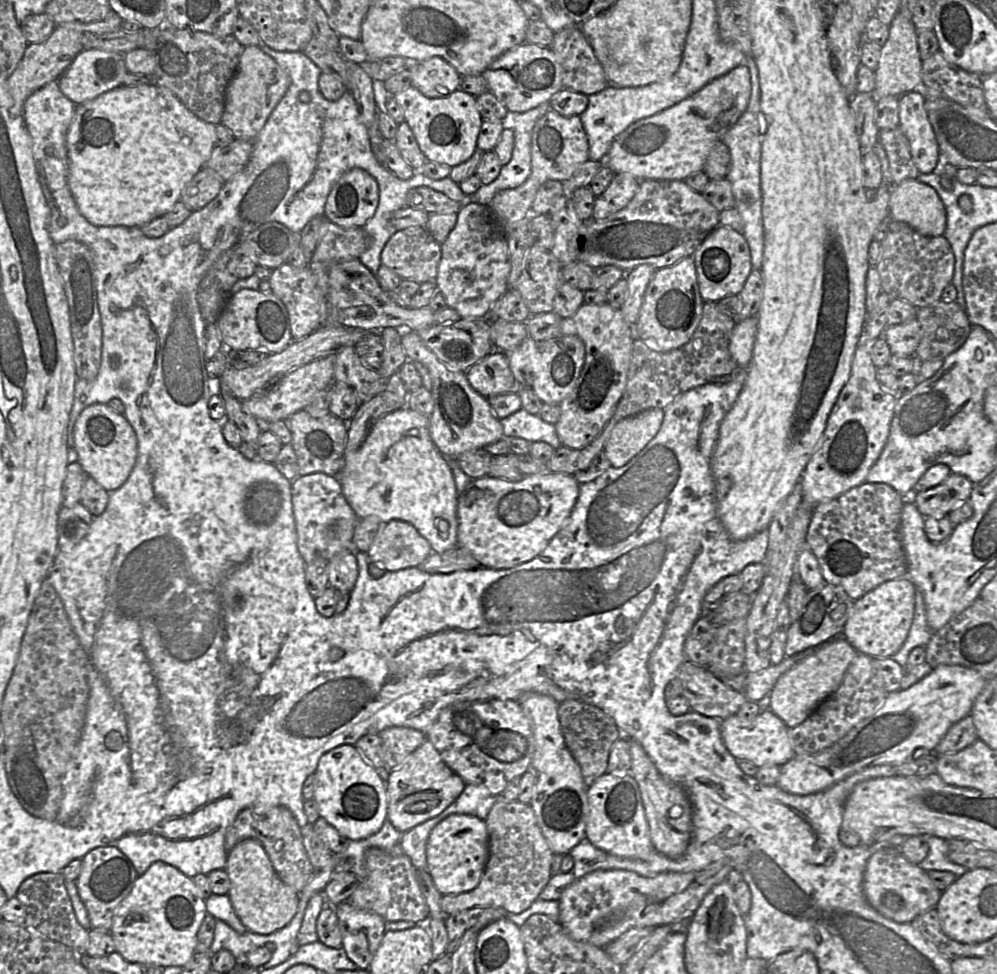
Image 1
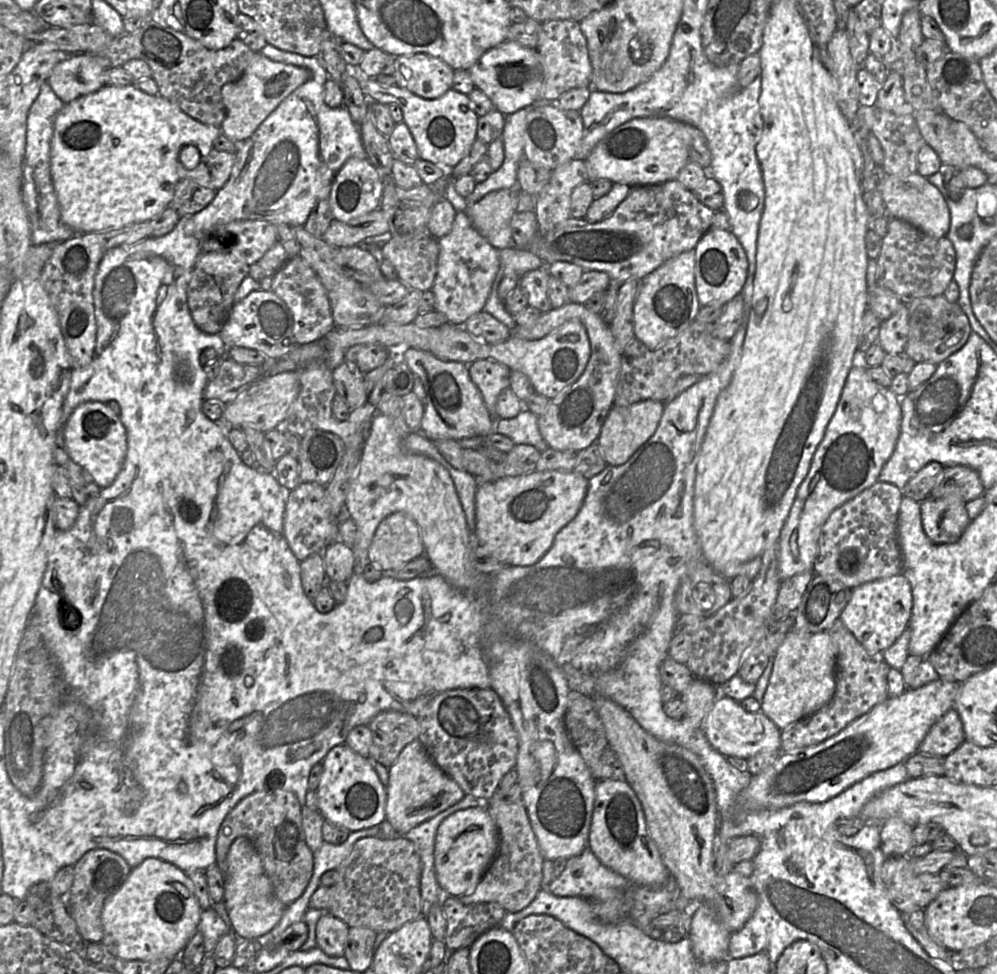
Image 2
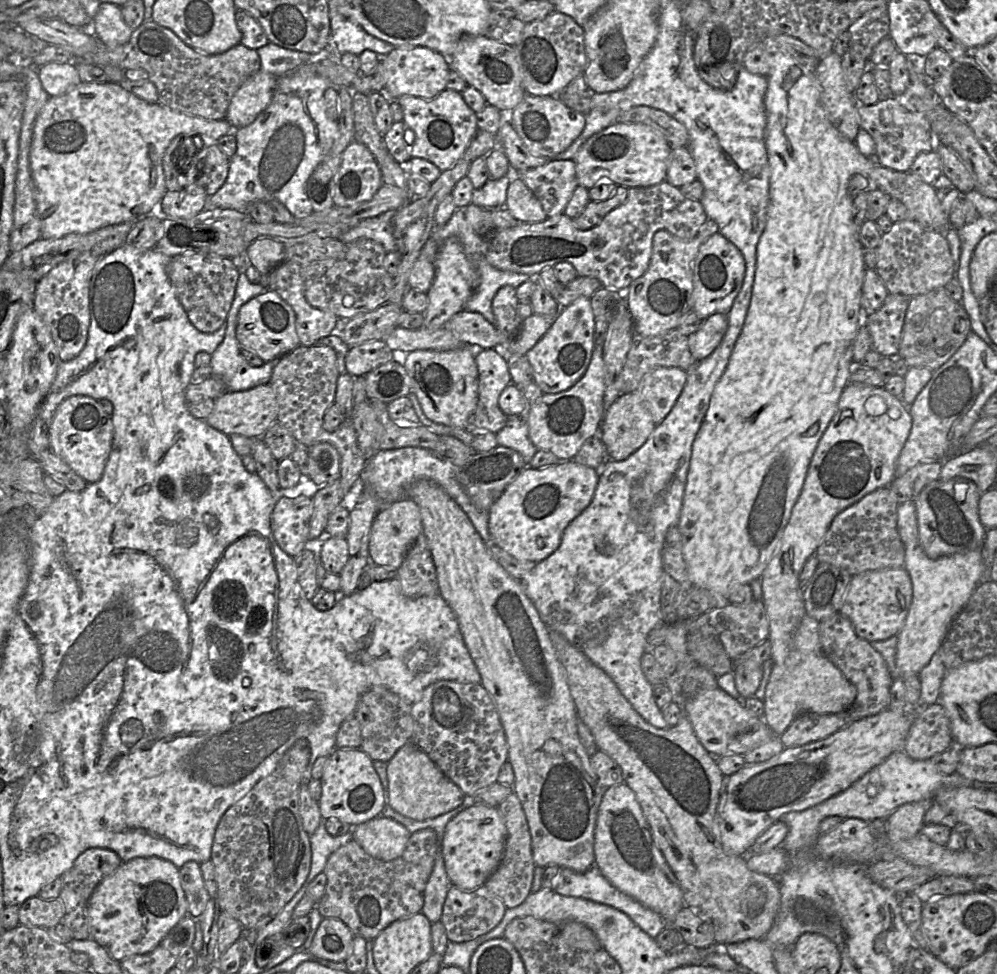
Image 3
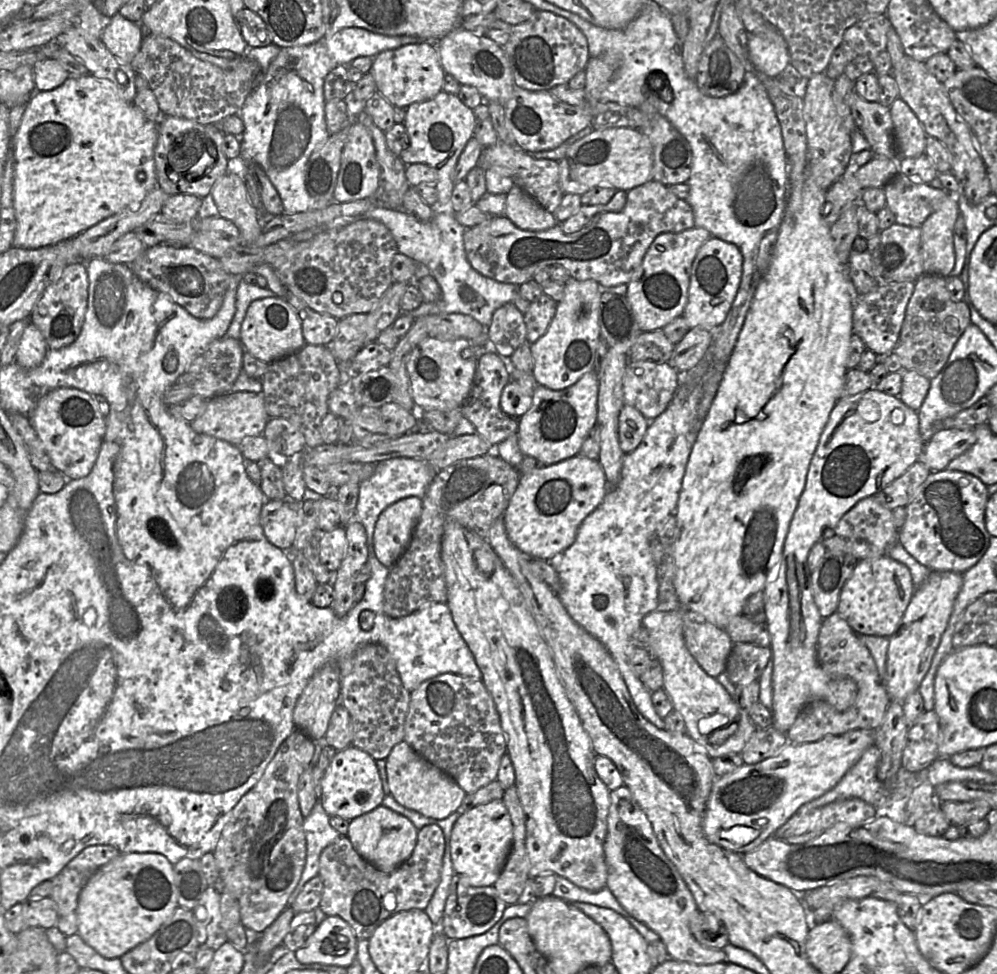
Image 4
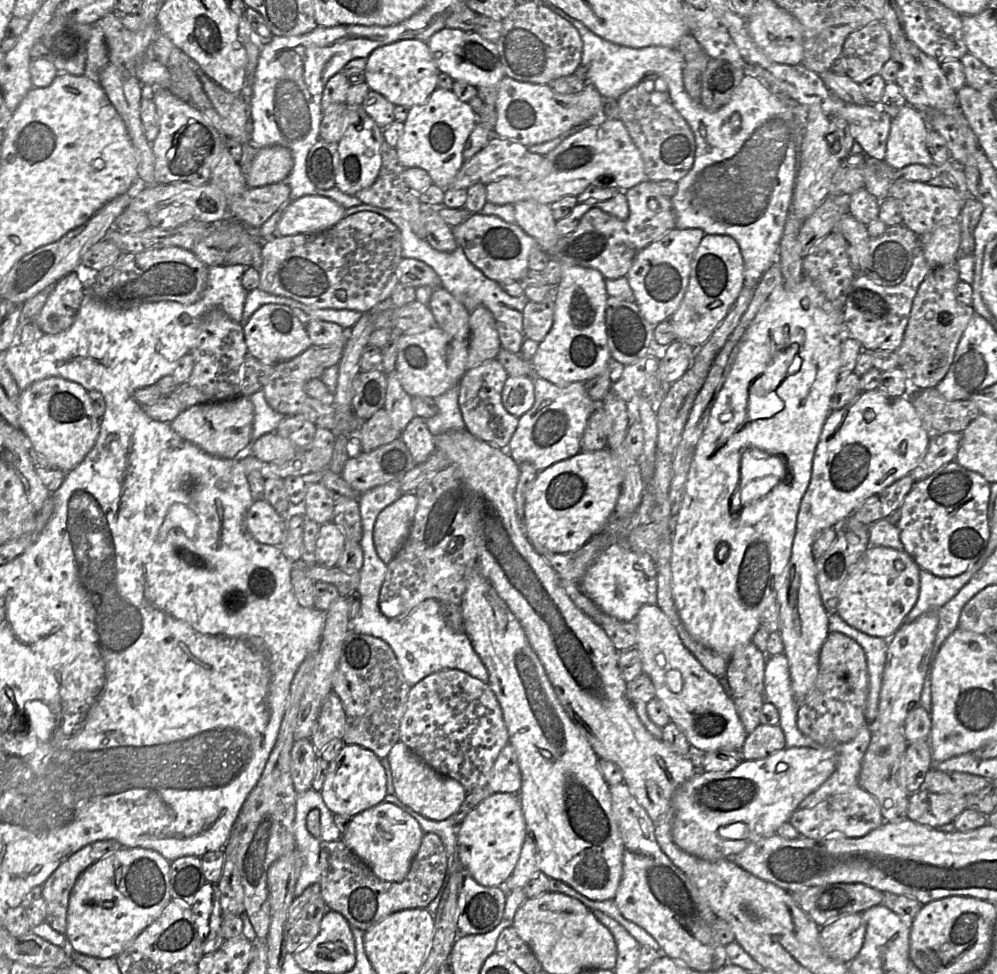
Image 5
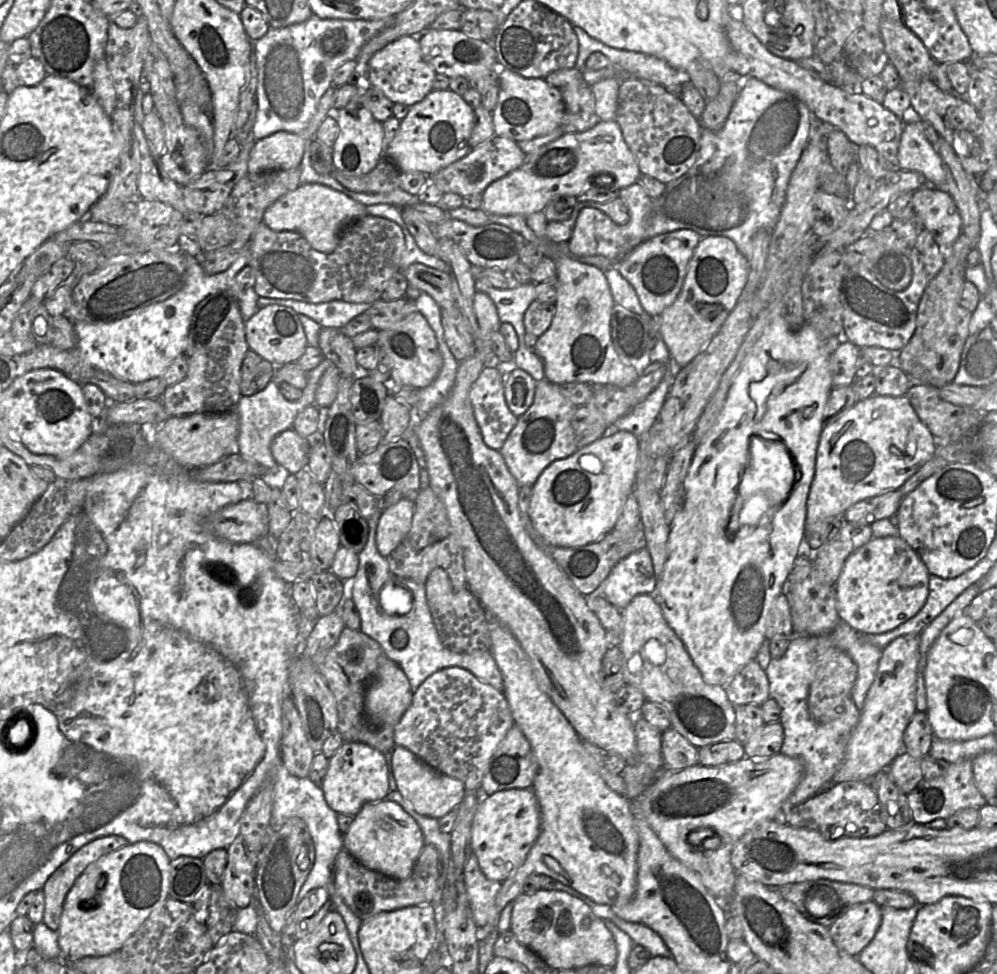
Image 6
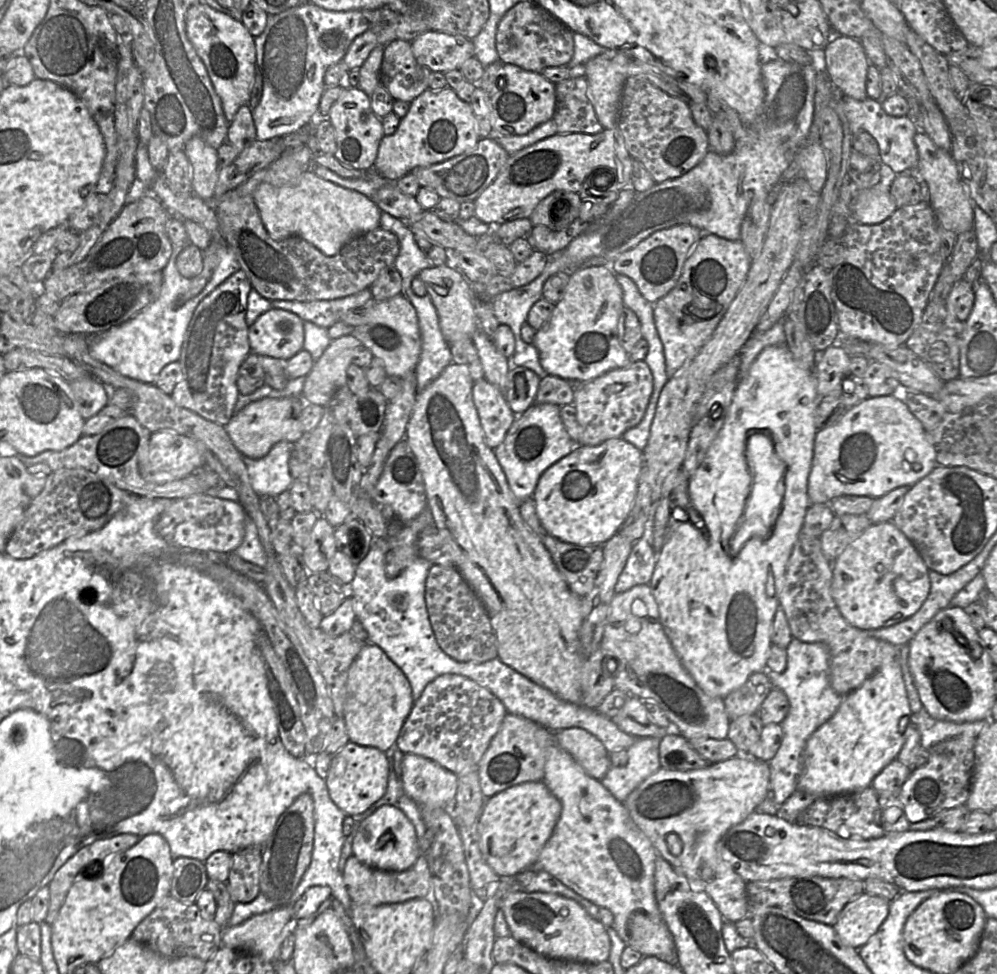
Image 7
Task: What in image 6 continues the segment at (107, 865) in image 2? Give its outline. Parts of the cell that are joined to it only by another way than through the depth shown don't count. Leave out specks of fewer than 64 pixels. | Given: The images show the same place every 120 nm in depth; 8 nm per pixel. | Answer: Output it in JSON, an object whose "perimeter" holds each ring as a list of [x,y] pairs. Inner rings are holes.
{"perimeter":[[[122,836],[102,837],[84,845],[62,864],[42,889],[45,896],[43,922],[57,932],[66,896],[78,877],[90,864],[128,844]]]}

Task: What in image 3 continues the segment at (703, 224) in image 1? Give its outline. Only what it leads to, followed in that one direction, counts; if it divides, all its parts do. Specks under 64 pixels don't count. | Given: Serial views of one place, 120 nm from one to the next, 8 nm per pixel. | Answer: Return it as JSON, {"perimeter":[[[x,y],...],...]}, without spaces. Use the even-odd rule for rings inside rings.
{"perimeter":[[[663,181],[659,184],[649,187],[628,188],[628,196],[626,201],[620,206],[611,210],[598,225],[587,230],[578,229],[574,223],[574,219],[571,219],[564,213],[557,216],[548,217],[546,220],[543,220],[541,222],[519,223],[518,225],[511,228],[496,230],[490,237],[487,238],[487,251],[485,258],[490,265],[499,270],[523,273],[533,277],[536,277],[543,269],[547,267],[553,267],[559,262],[568,262],[574,266],[578,276],[594,277],[601,282],[602,287],[607,287],[615,290],[627,290],[631,283],[641,277],[648,269],[652,256],[653,237],[657,231],[666,230],[680,239],[688,240],[696,236],[700,227],[707,221],[707,219],[707,214],[700,200],[691,200],[685,197],[680,191],[680,188],[671,185],[667,181]]]}

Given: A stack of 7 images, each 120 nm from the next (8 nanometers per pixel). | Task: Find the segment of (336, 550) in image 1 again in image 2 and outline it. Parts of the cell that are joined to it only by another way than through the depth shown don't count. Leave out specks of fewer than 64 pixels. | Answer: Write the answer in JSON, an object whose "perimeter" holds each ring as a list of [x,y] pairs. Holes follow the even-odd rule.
{"perimeter":[[[301,482],[295,489],[289,491],[283,527],[285,538],[300,562],[311,554],[322,553],[338,539],[338,520],[333,519],[325,495],[325,486],[315,482]]]}

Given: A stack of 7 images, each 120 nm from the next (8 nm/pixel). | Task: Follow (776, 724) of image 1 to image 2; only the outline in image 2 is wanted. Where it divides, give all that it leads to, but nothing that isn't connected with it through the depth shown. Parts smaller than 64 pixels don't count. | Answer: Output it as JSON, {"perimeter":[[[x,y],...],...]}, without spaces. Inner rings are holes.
{"perimeter":[[[720,695],[708,712],[703,730],[710,745],[725,757],[749,759],[764,751],[781,751],[781,730],[762,711],[747,712],[741,705]]]}

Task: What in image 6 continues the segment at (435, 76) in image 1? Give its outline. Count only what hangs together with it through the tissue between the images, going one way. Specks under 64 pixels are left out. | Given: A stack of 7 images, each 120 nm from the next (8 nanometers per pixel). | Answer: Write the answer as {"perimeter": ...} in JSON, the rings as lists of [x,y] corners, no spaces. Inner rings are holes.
{"perimeter":[[[418,35],[402,36],[377,51],[366,64],[366,76],[372,87],[381,90],[395,103],[408,107],[420,102],[434,89],[436,71],[422,56]]]}

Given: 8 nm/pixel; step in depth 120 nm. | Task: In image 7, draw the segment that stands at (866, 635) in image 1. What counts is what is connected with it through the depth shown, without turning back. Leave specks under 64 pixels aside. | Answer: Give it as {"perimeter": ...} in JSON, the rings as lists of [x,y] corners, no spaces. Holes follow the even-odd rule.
{"perimeter":[[[893,521],[872,523],[833,562],[832,596],[842,616],[862,630],[890,627],[914,615],[927,599],[930,569]]]}

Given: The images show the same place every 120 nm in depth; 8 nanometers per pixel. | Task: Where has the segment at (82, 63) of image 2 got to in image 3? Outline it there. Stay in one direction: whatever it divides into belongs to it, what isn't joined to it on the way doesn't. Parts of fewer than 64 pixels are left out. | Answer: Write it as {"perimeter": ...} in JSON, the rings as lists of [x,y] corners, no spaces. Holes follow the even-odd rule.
{"perimeter":[[[47,63],[38,69],[38,77],[50,97],[63,95],[82,82],[76,65],[70,63]]]}

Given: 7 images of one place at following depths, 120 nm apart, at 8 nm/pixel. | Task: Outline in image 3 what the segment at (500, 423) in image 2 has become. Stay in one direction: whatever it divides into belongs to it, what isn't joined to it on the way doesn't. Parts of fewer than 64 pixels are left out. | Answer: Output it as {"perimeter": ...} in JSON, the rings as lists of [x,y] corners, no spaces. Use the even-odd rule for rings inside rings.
{"perimeter":[[[525,416],[508,417],[505,427],[496,436],[498,446],[517,451],[529,466],[531,459],[538,450],[529,439]]]}

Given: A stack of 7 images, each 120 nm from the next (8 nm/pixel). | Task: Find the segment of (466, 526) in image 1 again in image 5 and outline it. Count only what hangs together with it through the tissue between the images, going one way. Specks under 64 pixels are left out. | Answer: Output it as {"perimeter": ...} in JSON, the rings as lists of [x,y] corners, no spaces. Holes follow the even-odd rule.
{"perimeter":[[[607,448],[580,451],[539,471],[525,499],[524,530],[538,552],[566,554],[583,547],[592,537],[605,531],[616,508],[623,483],[623,472],[617,457]]]}

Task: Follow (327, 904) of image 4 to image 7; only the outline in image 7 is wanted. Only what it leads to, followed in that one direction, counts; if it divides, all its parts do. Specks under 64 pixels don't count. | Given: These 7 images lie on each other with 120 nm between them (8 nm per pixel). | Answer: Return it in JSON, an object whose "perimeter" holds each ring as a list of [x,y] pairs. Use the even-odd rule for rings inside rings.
{"perimeter":[[[420,854],[415,863],[407,870],[395,872],[380,870],[360,862],[351,855],[343,871],[343,881],[353,903],[377,906],[401,903],[414,898],[425,898],[431,889],[431,875],[425,855]]]}

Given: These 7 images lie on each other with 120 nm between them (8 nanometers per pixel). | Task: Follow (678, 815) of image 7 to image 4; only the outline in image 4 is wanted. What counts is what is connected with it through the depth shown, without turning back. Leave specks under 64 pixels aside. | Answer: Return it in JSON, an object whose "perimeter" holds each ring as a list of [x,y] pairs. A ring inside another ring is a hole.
{"perimeter":[[[857,729],[842,735],[829,735],[823,739],[804,744],[788,744],[775,756],[759,763],[743,764],[731,774],[717,777],[713,782],[711,793],[706,805],[702,829],[707,840],[721,848],[744,855],[760,847],[765,841],[774,837],[776,831],[783,826],[800,807],[819,798],[832,789],[860,759],[863,752],[874,745],[875,730]],[[734,826],[746,826],[755,830],[755,838],[747,844],[734,843],[731,840],[721,839],[722,830],[729,830]]]}

